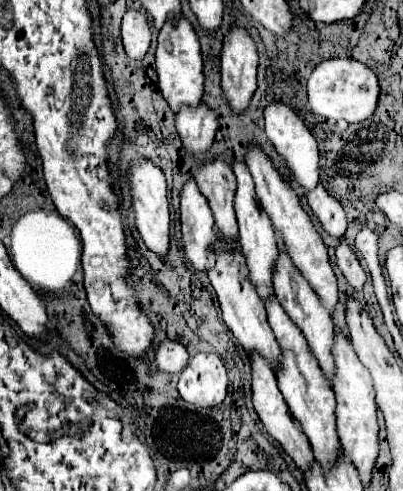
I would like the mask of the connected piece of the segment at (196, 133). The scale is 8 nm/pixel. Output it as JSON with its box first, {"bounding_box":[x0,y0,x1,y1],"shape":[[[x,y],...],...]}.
{"bounding_box":[175,101,217,155],"shape":[[[203,101],[197,107],[181,107],[175,115],[175,127],[183,141],[187,153],[197,155],[209,151],[215,131],[217,131],[217,115]]]}

